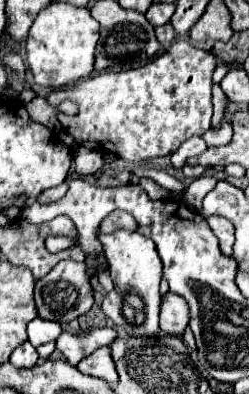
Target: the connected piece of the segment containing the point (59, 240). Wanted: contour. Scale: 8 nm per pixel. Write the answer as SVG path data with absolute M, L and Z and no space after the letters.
M48 236L45 247L51 253L61 252L73 245L73 241L62 236Z

